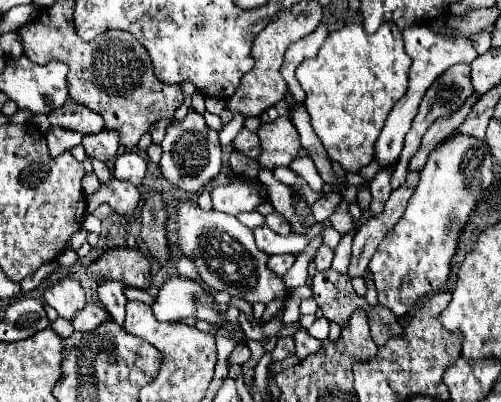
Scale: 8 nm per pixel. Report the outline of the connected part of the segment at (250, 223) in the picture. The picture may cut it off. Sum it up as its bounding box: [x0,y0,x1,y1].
[237,211,265,229]

